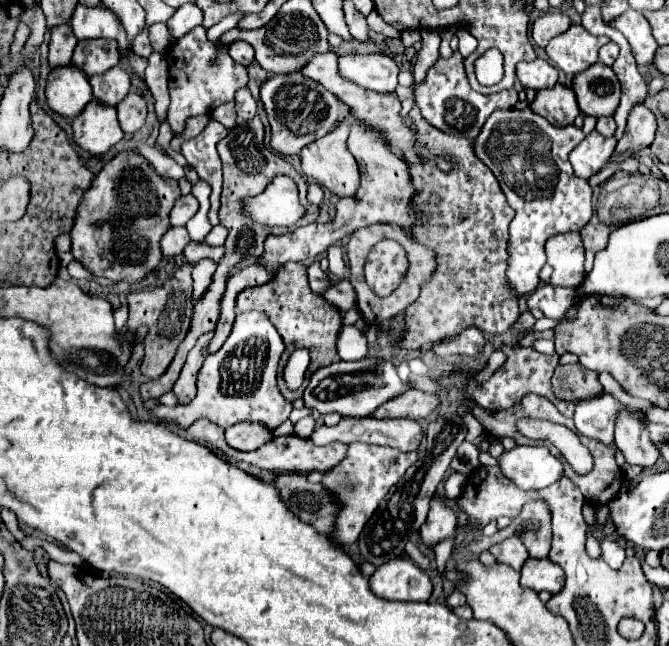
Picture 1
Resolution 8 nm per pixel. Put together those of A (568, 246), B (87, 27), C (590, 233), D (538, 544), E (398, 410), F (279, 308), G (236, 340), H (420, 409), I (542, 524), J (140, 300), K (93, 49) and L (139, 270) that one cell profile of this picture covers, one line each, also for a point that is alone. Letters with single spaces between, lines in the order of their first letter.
A
B
C
D I
E H
F
G
J
K
L

